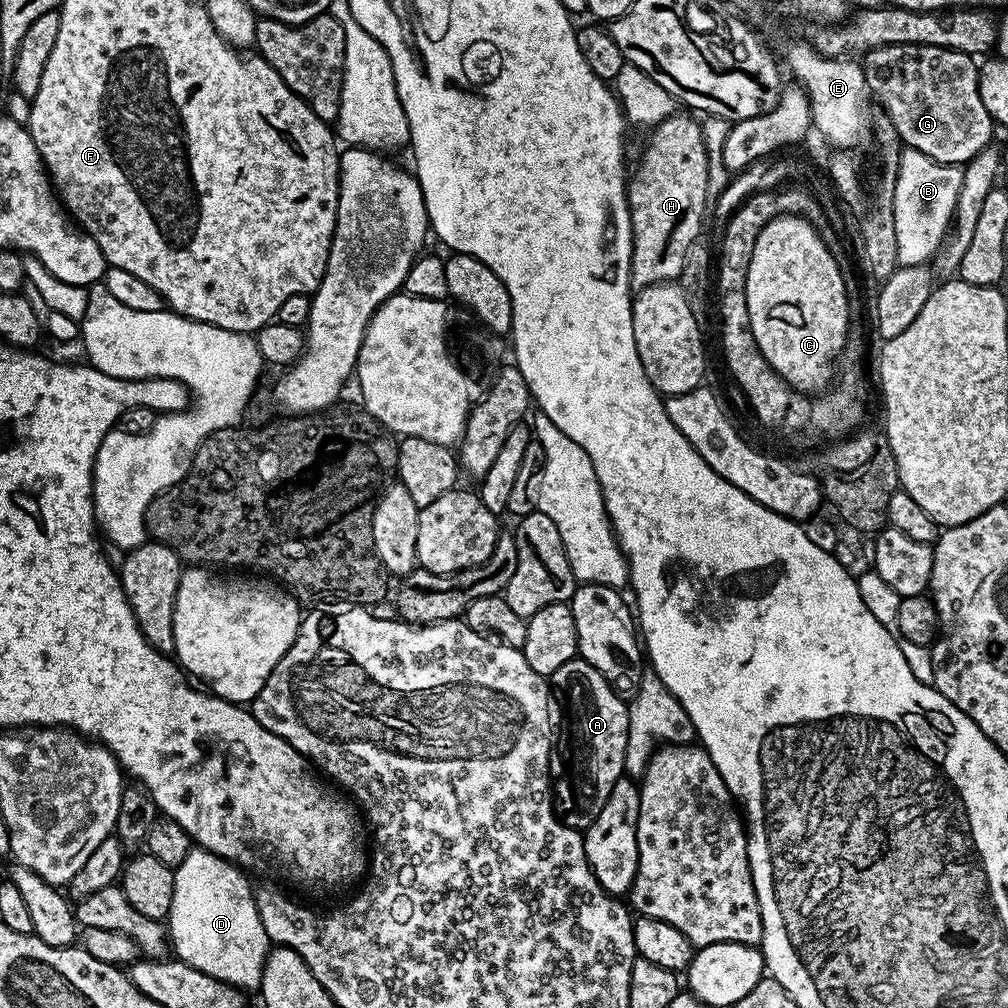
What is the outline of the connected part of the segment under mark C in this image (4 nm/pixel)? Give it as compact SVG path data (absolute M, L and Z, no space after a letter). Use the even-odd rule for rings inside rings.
M781 214L772 217L767 226L760 229L758 242L754 242L754 258L750 258L750 270L746 274L746 282L742 291L746 298L746 306L750 310L750 330L754 334L754 342L758 342L758 350L762 350L762 358L766 358L766 362L770 362L773 370L785 380L789 388L795 390L797 393L820 391L820 393L823 393L833 383L834 365L844 351L844 342L847 340L848 306L846 286L843 285L843 276L839 272L837 262L831 256L830 250L824 244L820 233L817 231L815 223L811 219L799 214Z

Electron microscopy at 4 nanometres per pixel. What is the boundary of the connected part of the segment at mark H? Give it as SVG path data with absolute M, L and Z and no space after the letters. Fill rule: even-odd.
M677 114L666 118L661 124L657 124L651 129L648 145L644 148L644 153L640 156L640 165L636 168L636 173L631 173L630 181L627 183L628 190L628 212L632 215L632 288L639 290L641 288L649 288L655 284L666 284L669 282L679 281L682 274L683 266L686 263L686 254L690 248L690 244L702 236L700 227L704 224L704 211L706 213L710 208L710 197L708 195L708 151L706 150L706 142L704 141L704 129L701 121L695 115Z

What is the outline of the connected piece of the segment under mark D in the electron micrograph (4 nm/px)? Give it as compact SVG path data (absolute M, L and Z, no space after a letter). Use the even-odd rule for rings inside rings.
M193 847L186 858L174 869L174 898L170 902L166 932L170 937L170 948L185 964L210 974L241 990L259 989L263 974L264 960L270 951L270 941L264 929L264 919L256 905L253 885L248 885L245 873L233 861L224 860L218 854L205 848Z

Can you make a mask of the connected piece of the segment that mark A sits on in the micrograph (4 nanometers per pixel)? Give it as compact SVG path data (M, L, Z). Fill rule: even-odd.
M582 659L558 666L550 678L558 708L564 711L568 723L568 741L559 745L558 756L564 759L564 769L554 780L554 807L560 821L577 830L587 830L602 814L608 792L614 782L625 775L624 755L628 733L628 704ZM560 699L560 700L559 700Z

